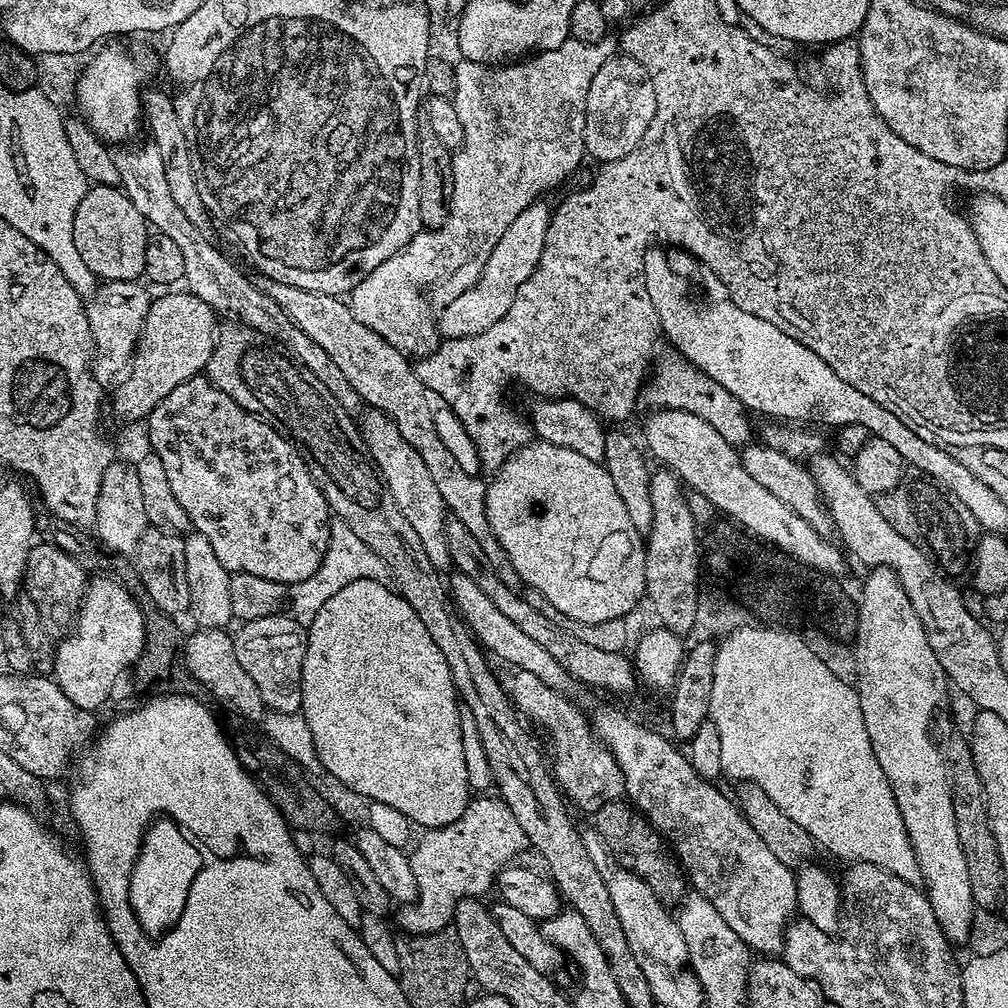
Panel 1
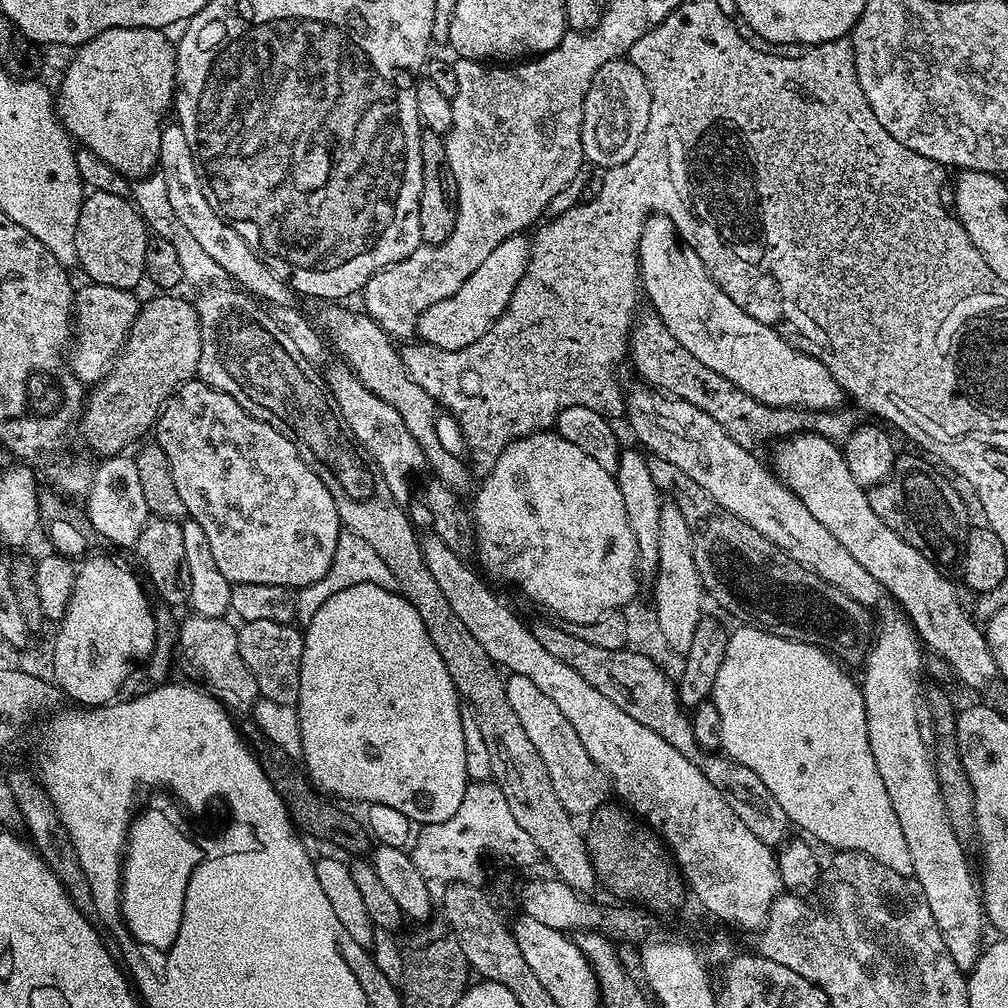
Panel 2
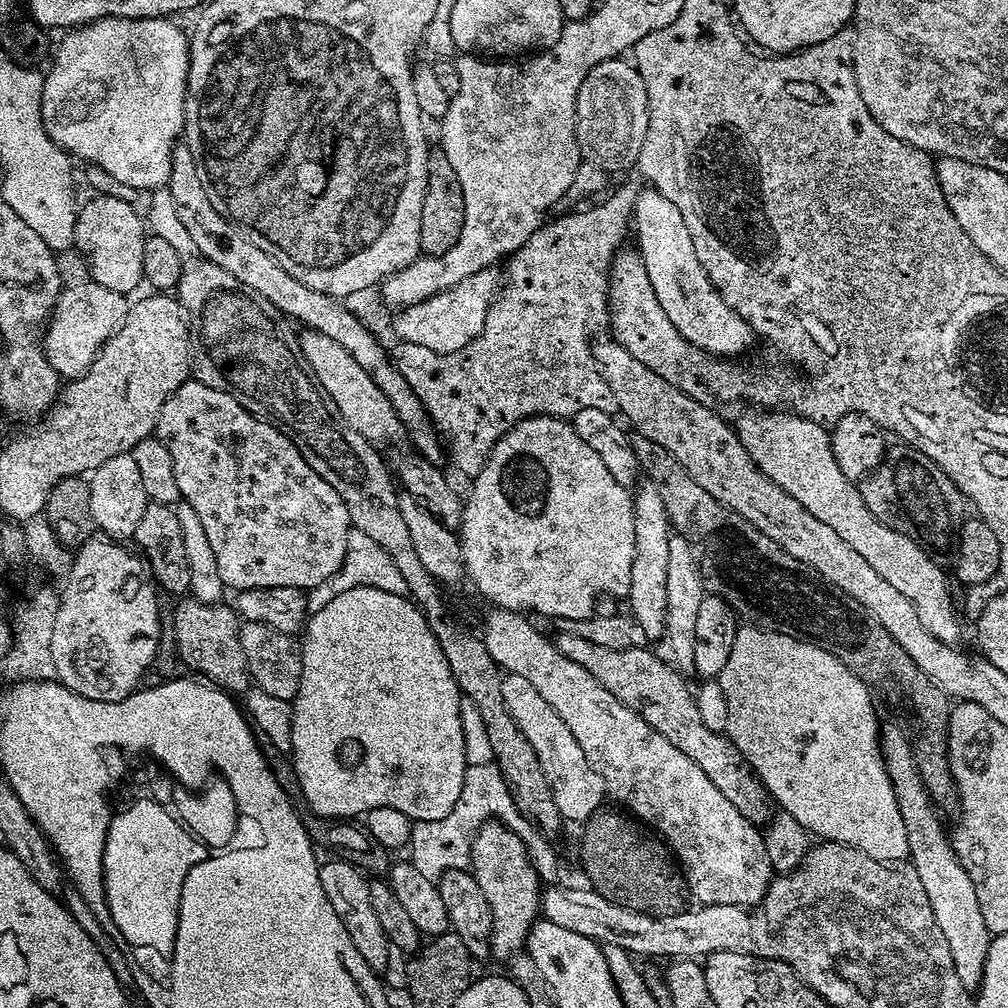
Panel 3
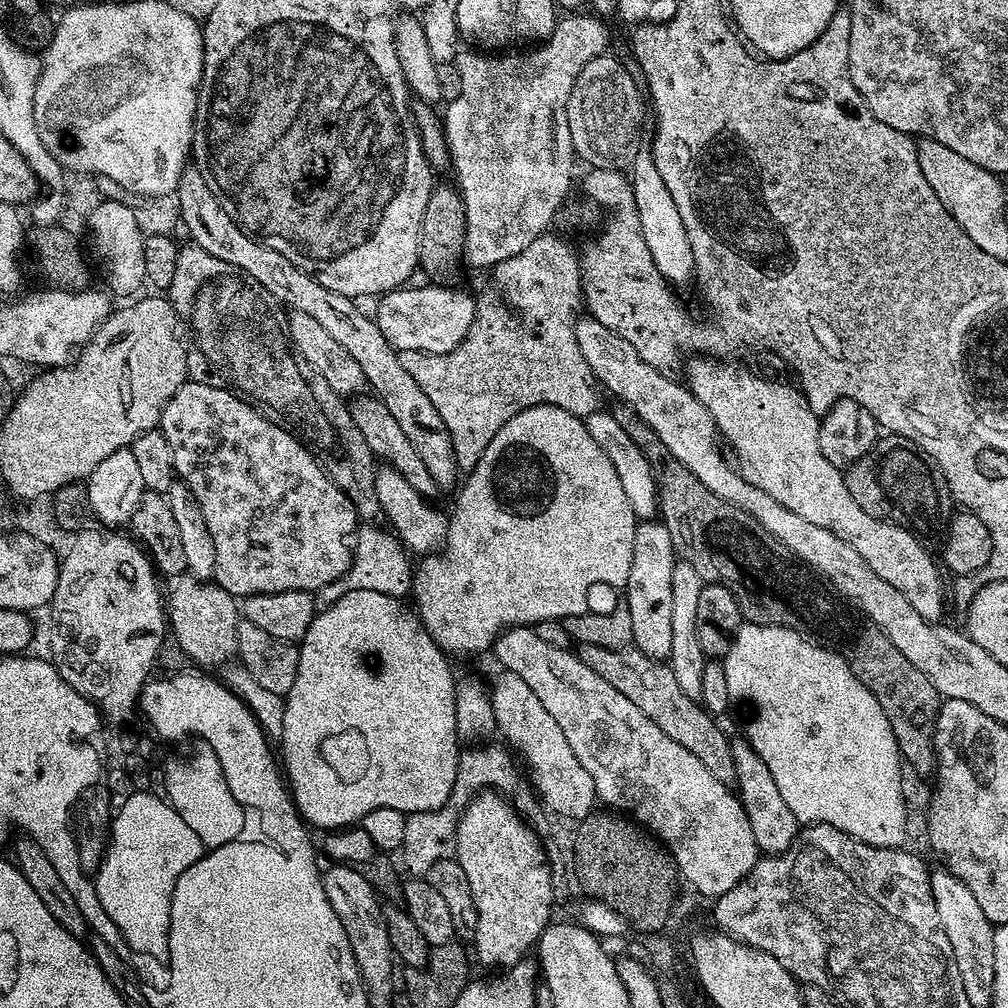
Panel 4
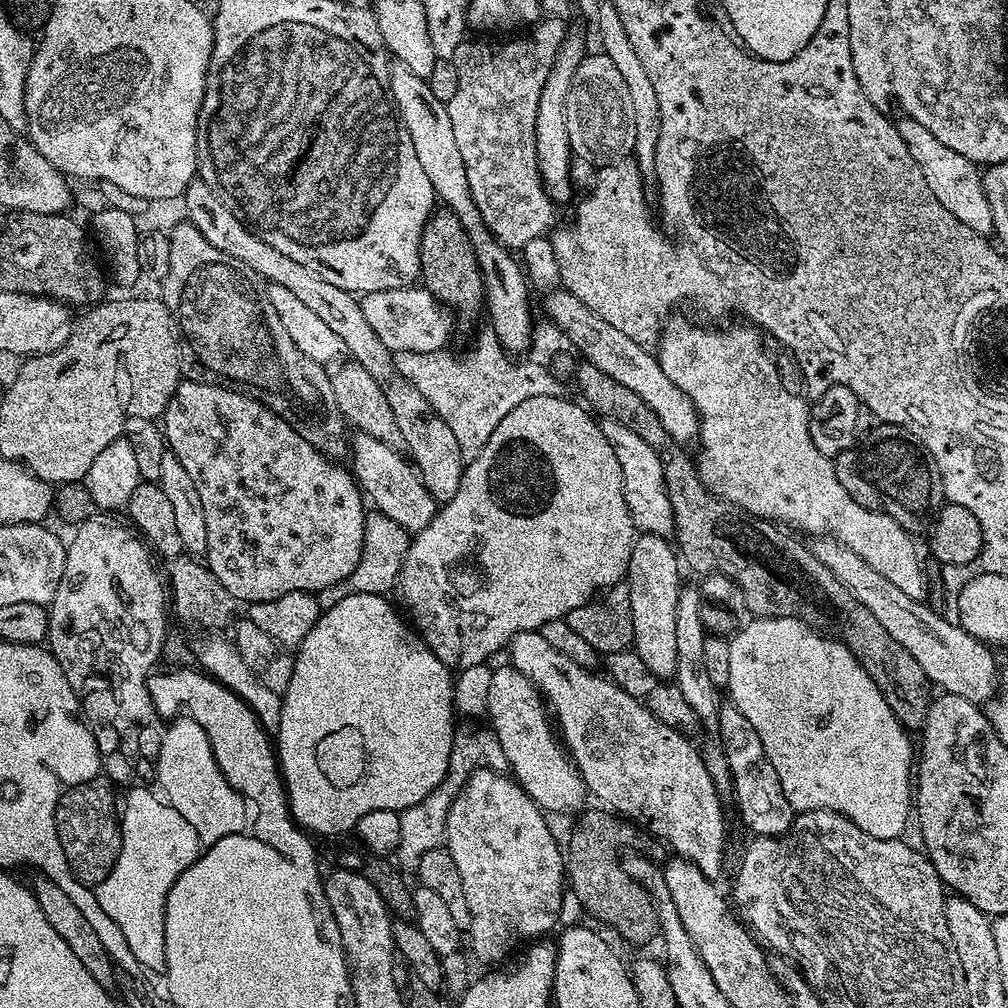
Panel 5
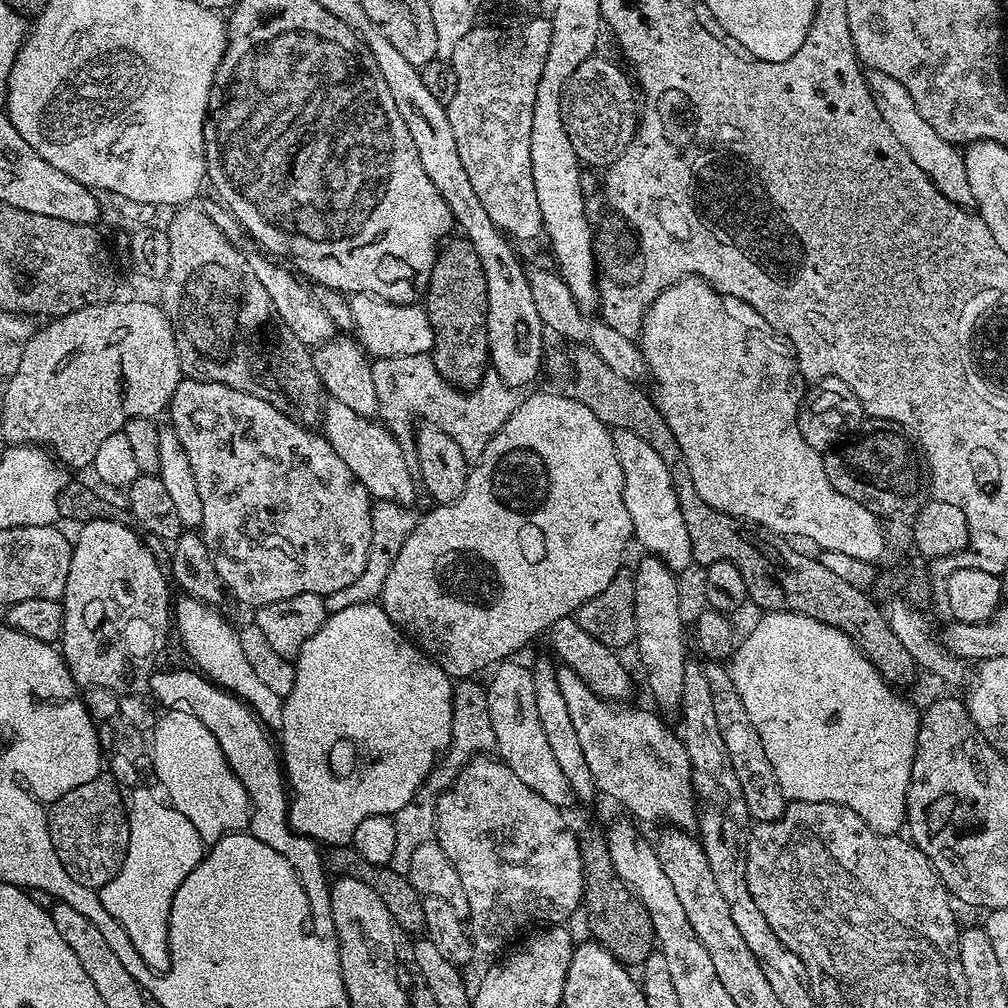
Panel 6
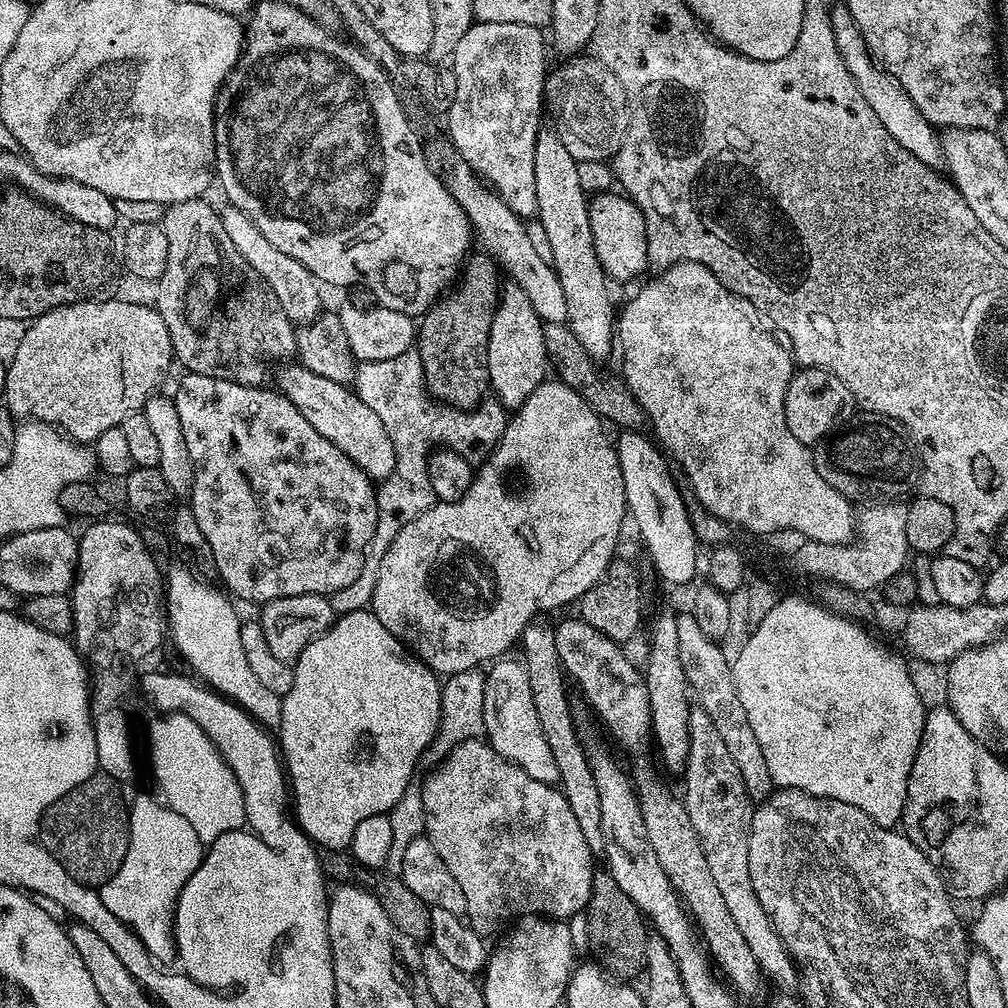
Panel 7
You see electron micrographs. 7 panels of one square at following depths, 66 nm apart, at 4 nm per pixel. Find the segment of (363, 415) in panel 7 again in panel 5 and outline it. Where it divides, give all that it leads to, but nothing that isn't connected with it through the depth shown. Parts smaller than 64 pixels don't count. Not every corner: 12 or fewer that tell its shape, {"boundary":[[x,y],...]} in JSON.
{"boundary":[[357,431],[350,471],[371,507],[410,534],[438,502],[397,449]]}

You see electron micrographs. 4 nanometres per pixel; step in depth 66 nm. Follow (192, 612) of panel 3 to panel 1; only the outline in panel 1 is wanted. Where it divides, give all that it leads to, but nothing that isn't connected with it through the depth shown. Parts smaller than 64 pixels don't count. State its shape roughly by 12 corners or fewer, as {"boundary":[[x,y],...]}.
{"boundary":[[199,629],[182,648],[187,670],[248,722],[266,709],[239,664],[234,638]]}

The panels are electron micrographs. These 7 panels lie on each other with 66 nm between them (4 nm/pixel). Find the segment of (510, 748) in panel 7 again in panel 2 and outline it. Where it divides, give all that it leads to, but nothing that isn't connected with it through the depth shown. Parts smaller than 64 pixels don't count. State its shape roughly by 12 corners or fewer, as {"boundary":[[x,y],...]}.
{"boundary":[[509,675],[506,698],[574,818],[610,800],[610,781],[562,710]]}

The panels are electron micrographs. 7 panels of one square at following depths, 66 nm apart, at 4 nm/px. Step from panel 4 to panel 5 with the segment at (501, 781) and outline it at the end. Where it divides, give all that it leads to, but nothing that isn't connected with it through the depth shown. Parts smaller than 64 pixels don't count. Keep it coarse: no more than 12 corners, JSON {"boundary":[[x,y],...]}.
{"boundary":[[462,723],[446,778],[399,813],[394,860],[415,873],[444,844],[446,814],[472,772],[509,771],[491,727]]}

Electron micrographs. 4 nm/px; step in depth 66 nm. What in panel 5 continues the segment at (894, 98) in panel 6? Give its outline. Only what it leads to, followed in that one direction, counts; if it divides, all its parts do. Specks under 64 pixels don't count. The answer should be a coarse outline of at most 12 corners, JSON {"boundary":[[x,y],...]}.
{"boundary":[[895,121],[926,186],[958,222],[988,236],[994,214],[978,165],[922,122]]}

